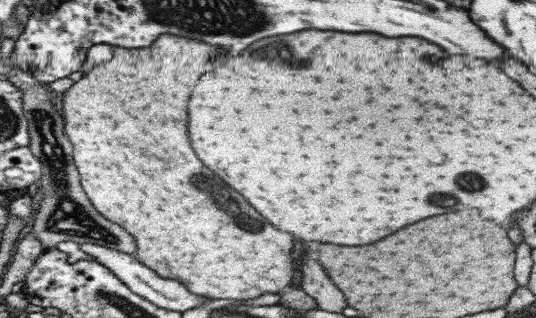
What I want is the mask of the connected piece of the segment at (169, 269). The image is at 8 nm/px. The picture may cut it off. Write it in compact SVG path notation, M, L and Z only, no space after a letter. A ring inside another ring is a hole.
M158 34L158 38L150 46L134 49L112 46L112 60L94 65L87 74L63 92L61 100L63 133L71 144L72 162L79 174L79 183L86 198L106 220L118 224L126 233L132 235L134 245L136 245L133 256L138 262L152 269L160 278L174 279L182 283L186 290L192 294L210 299L214 298L214 300L220 300L220 298L224 298L224 300L252 300L252 298L258 298L262 294L280 294L284 288L288 288L292 284L294 274L296 274L296 258L292 256L294 242L292 242L290 234L284 234L284 232L278 232L276 228L272 228L264 218L260 218L244 202L244 198L240 194L230 190L210 170L206 170L206 166L202 166L202 162L194 156L194 152L190 148L190 142L186 136L186 120L188 120L186 104L188 104L190 92L202 74L214 70L222 62L224 62L224 56L218 48L206 46L202 42L186 40L186 38L176 38L172 34ZM240 204L244 206L242 212L236 210L236 208L240 208ZM248 222L254 222L256 228L246 226Z

